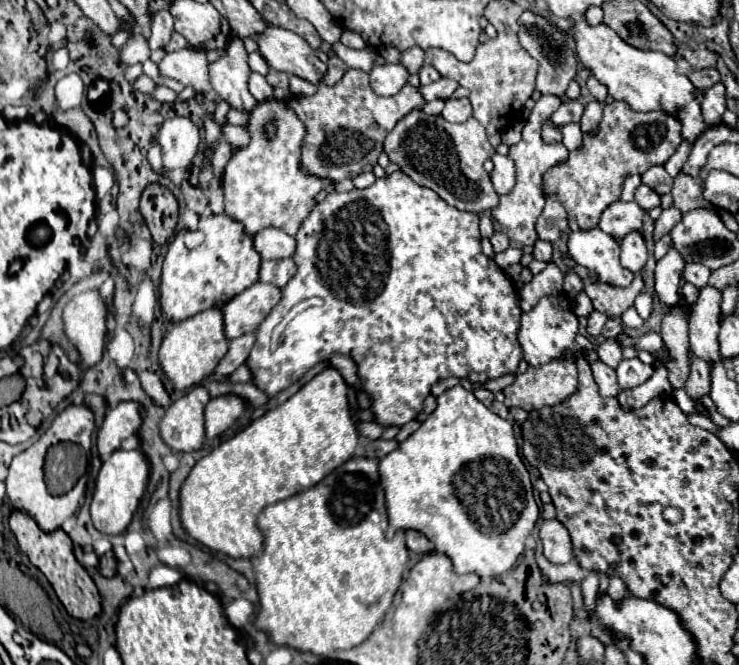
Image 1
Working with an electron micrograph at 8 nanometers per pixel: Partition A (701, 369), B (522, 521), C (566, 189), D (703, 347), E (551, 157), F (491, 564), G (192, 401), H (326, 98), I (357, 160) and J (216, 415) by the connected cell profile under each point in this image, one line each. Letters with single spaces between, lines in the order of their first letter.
A
B F
C
D
E
G
H I
J

